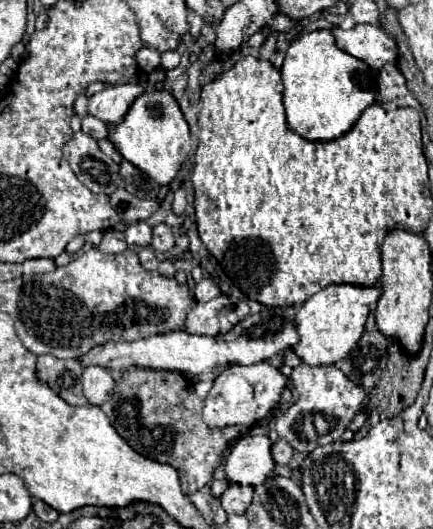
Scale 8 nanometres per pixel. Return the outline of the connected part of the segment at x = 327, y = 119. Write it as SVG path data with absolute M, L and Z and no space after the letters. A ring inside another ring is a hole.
M311 31L295 39L285 55L285 61L281 65L281 79L283 79L283 105L285 105L285 115L287 115L287 125L291 131L297 135L309 139L309 141L329 141L345 135L359 115L375 103L375 89L377 89L377 79L373 71L359 59L351 57L349 53L337 49L335 39L331 31Z

